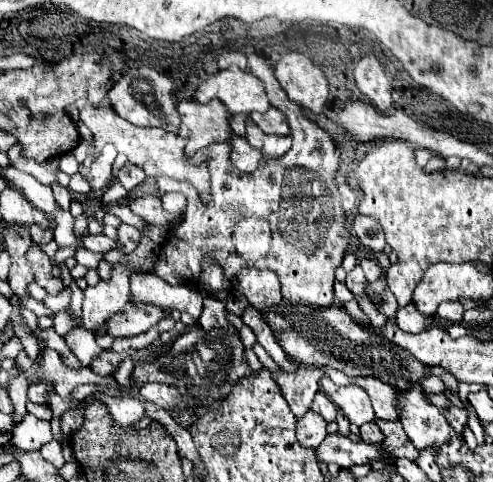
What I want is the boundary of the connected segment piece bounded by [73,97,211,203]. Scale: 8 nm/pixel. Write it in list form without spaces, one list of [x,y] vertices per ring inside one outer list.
[[[107,97],[99,103],[99,105],[91,105],[87,101],[77,101],[77,109],[79,109],[79,119],[91,129],[93,133],[93,145],[81,141],[73,153],[77,157],[79,163],[85,161],[87,153],[93,149],[95,153],[99,153],[103,149],[105,143],[111,143],[117,147],[119,153],[127,155],[127,159],[135,165],[139,165],[147,177],[175,177],[177,181],[187,181],[191,187],[195,187],[195,191],[199,193],[199,199],[203,203],[211,201],[211,179],[209,179],[209,165],[207,161],[203,161],[201,165],[193,165],[185,159],[183,155],[183,139],[177,137],[175,133],[167,133],[163,129],[153,129],[153,127],[135,127],[127,121],[123,121],[119,115],[115,115],[115,111],[111,109],[111,103],[107,101]]]

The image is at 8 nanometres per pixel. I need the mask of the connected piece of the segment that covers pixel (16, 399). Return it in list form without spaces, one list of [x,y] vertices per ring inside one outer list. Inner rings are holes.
[[[17,375],[11,379],[9,383],[9,397],[13,401],[13,407],[15,407],[15,413],[13,413],[13,421],[19,423],[23,417],[25,417],[25,403],[27,403],[27,379],[23,375]]]

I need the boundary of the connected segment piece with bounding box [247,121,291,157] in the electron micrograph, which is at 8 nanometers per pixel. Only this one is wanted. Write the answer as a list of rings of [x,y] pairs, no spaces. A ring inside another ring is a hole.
[[[247,121],[247,141],[267,157],[281,157],[287,149],[291,149],[291,135],[267,135],[261,129],[255,129],[251,121]]]

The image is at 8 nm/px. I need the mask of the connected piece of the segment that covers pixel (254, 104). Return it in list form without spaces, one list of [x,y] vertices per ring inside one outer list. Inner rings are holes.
[[[235,65],[217,71],[195,91],[195,101],[199,103],[209,103],[213,97],[217,97],[233,115],[251,111],[265,113],[271,107],[263,83],[253,73],[241,71]]]

